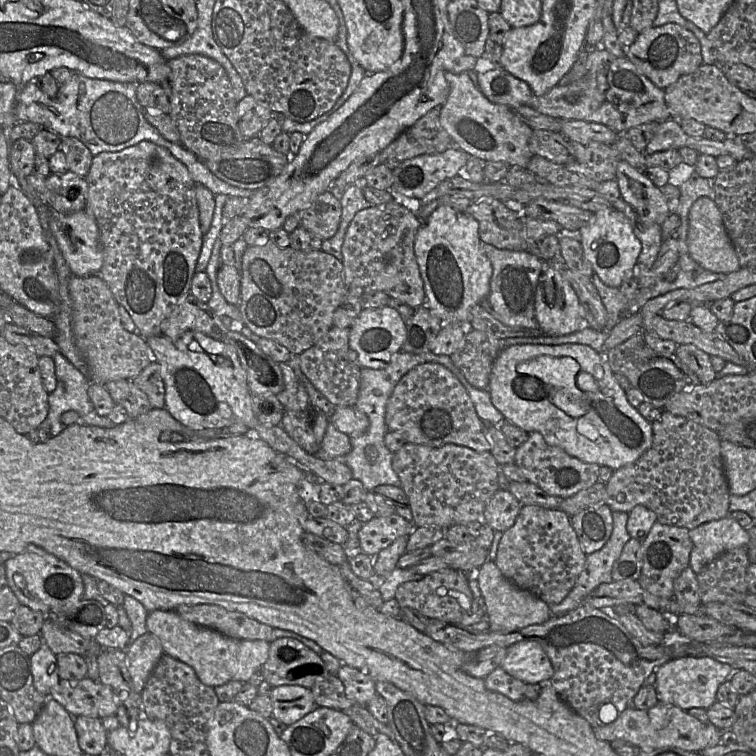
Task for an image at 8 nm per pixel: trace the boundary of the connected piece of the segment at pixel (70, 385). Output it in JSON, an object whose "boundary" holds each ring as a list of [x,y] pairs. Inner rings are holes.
{"boundary":[[[61,353],[53,356],[56,374],[56,387],[48,394],[49,410],[47,419],[50,427],[57,435],[66,427],[61,420],[61,415],[68,411],[76,411],[81,423],[88,426],[112,428],[115,424],[108,417],[96,413],[87,393],[90,379],[83,375]]]}

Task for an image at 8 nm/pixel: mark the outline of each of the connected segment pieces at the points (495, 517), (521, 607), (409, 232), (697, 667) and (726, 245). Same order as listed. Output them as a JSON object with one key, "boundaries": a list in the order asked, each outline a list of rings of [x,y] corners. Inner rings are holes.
{"boundaries":[[[[499,489],[487,503],[482,521],[495,531],[504,532],[514,525],[521,507],[509,490]]],[[[487,559],[475,573],[484,598],[490,631],[516,631],[529,625],[542,624],[552,617],[551,610],[546,602],[530,592],[518,588],[506,579],[493,561]]],[[[395,200],[357,212],[342,245],[341,262],[347,291],[356,296],[381,291],[414,309],[426,305],[424,283],[414,252],[416,233],[421,225],[416,214]]],[[[684,656],[662,664],[656,670],[656,695],[659,703],[672,704],[687,711],[691,708],[708,709],[716,702],[719,686],[728,680],[733,671],[729,664],[710,657]]],[[[700,197],[690,209],[688,249],[694,261],[711,272],[727,275],[741,267],[734,246],[726,232],[721,212],[711,198]]]]}

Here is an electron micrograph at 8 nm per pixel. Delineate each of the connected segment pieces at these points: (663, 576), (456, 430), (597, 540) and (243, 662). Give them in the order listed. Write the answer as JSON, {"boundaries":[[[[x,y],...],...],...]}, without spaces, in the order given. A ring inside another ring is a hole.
{"boundaries":[[[[656,521],[645,540],[642,541],[643,566],[638,578],[640,585],[652,595],[662,598],[673,598],[674,581],[685,568],[690,566],[692,547],[689,529]]],[[[440,363],[417,365],[401,378],[388,400],[385,422],[389,432],[402,434],[407,443],[431,447],[455,444],[477,452],[491,451],[486,423],[479,418],[461,382]]],[[[606,504],[590,506],[570,517],[586,555],[600,550],[613,531],[613,511]]],[[[150,611],[146,619],[146,626],[148,632],[159,638],[164,653],[189,665],[202,683],[213,688],[230,681],[247,682],[256,670],[262,668],[269,656],[270,643],[268,641],[230,638],[216,630],[186,621],[176,611]]]]}

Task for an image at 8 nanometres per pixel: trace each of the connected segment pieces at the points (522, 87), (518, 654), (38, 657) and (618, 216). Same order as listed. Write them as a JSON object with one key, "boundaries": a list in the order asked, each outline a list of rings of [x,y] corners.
{"boundaries":[[[[503,68],[477,73],[477,78],[482,93],[489,101],[505,105],[510,109],[528,105],[528,100],[533,96],[533,92],[526,82],[516,78]]],[[[532,640],[517,642],[506,648],[500,667],[526,684],[549,680],[554,669],[541,645]]],[[[42,645],[30,656],[30,661],[34,687],[50,698],[51,689],[60,681],[57,656],[46,645]]],[[[608,207],[593,213],[590,221],[579,230],[579,234],[585,258],[605,285],[620,288],[624,281],[634,277],[634,267],[642,245],[622,212]]]]}

